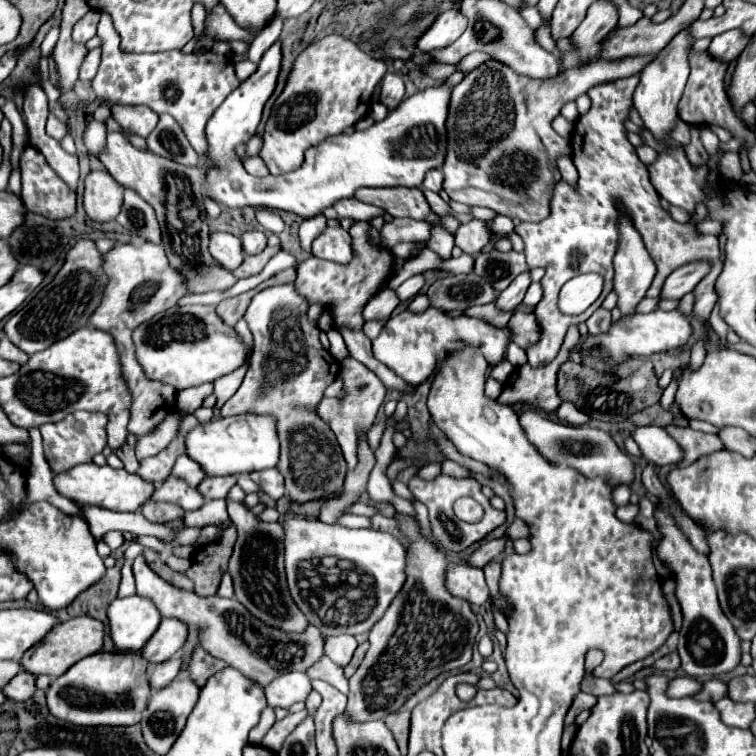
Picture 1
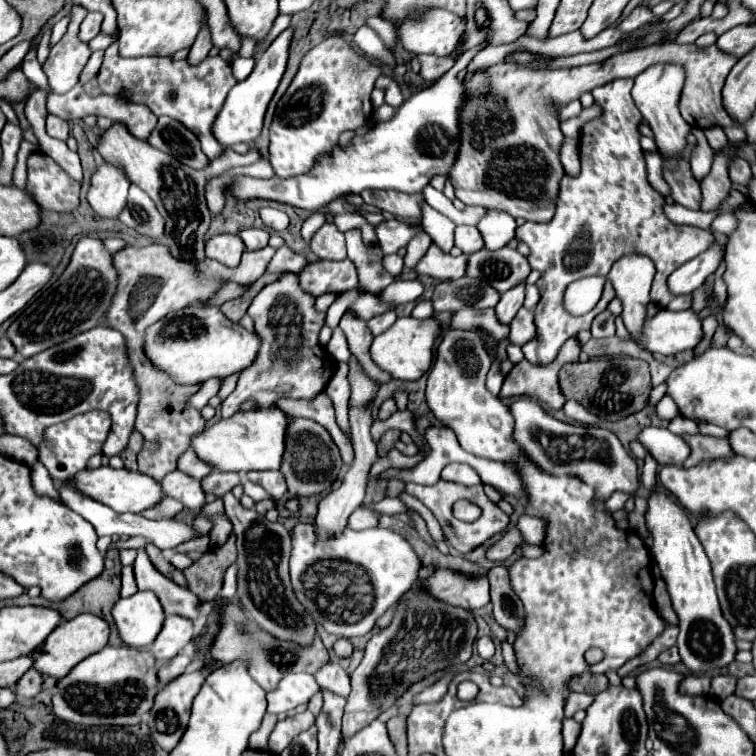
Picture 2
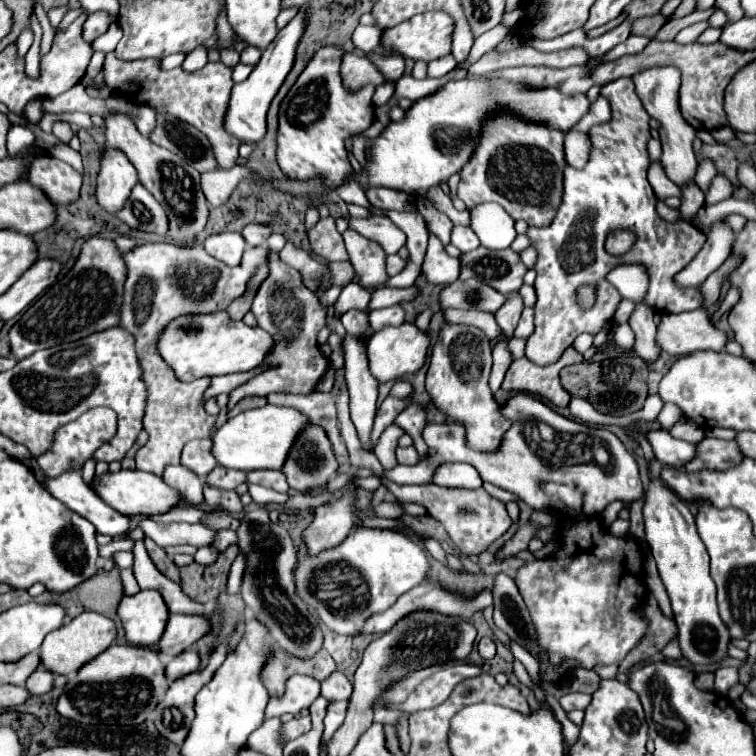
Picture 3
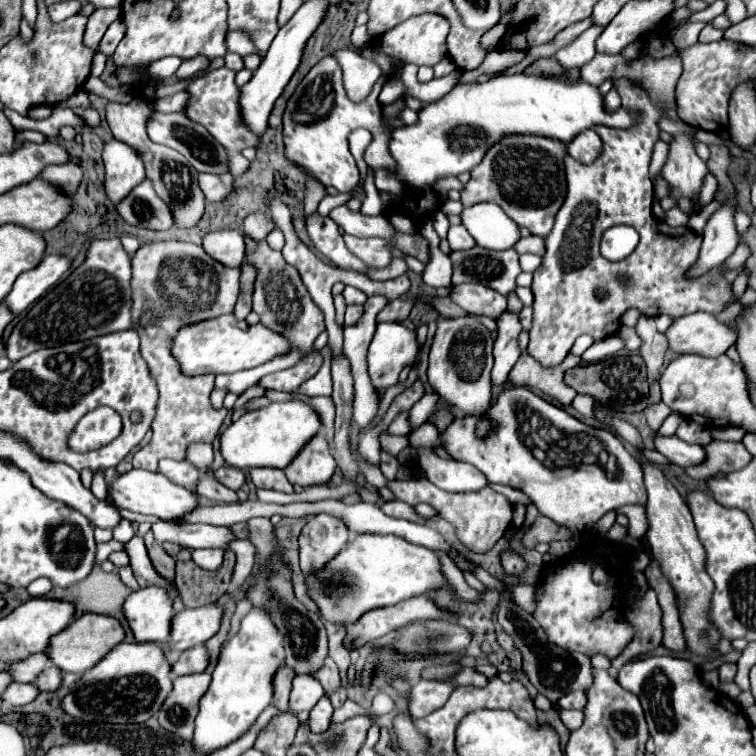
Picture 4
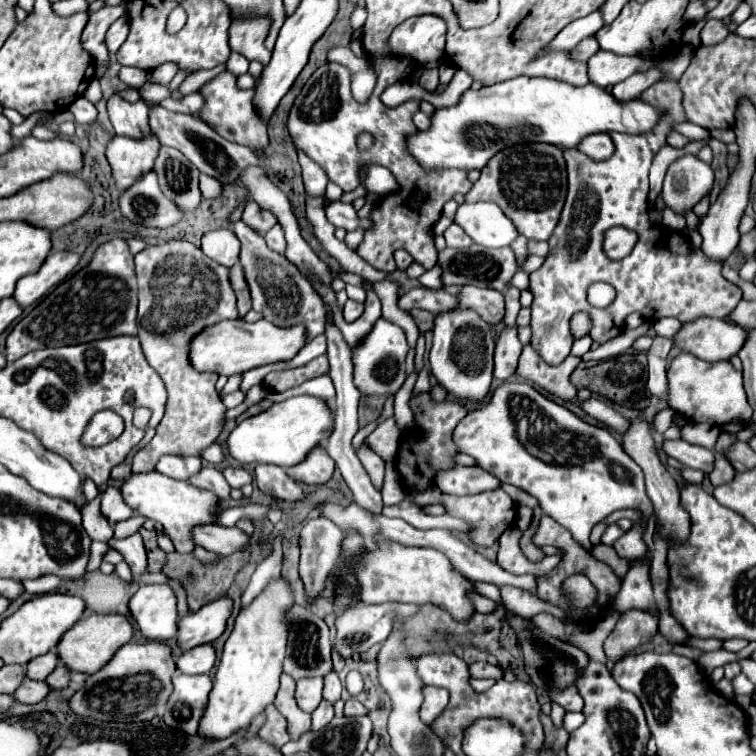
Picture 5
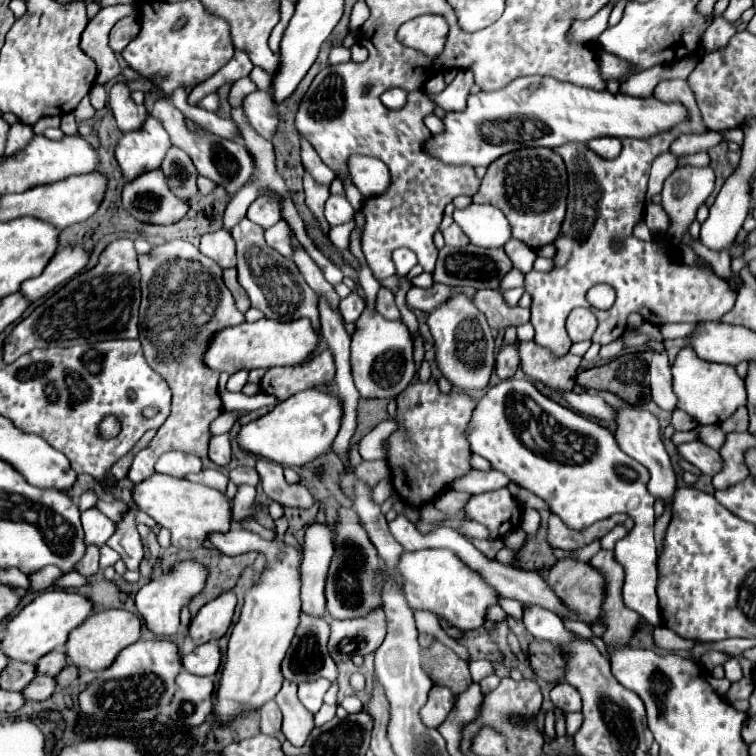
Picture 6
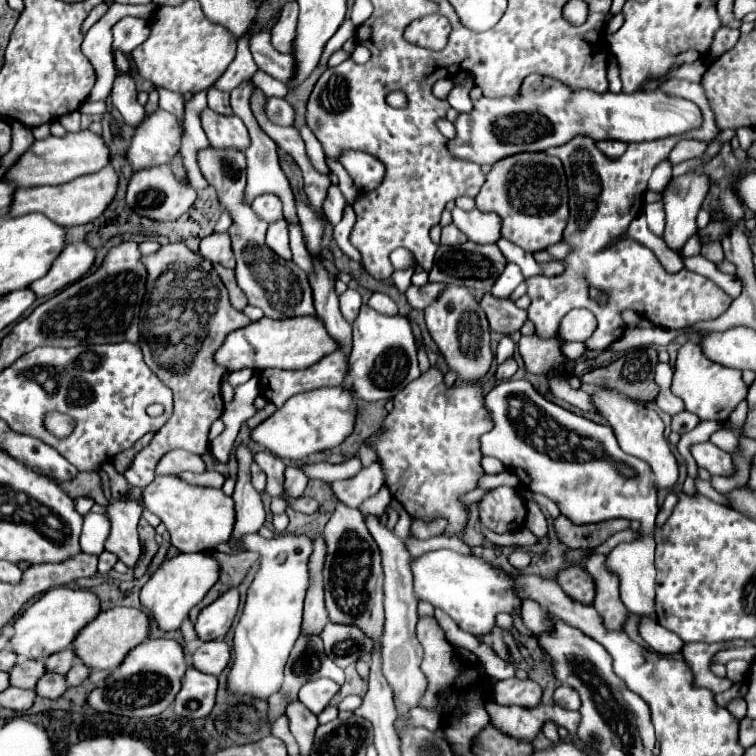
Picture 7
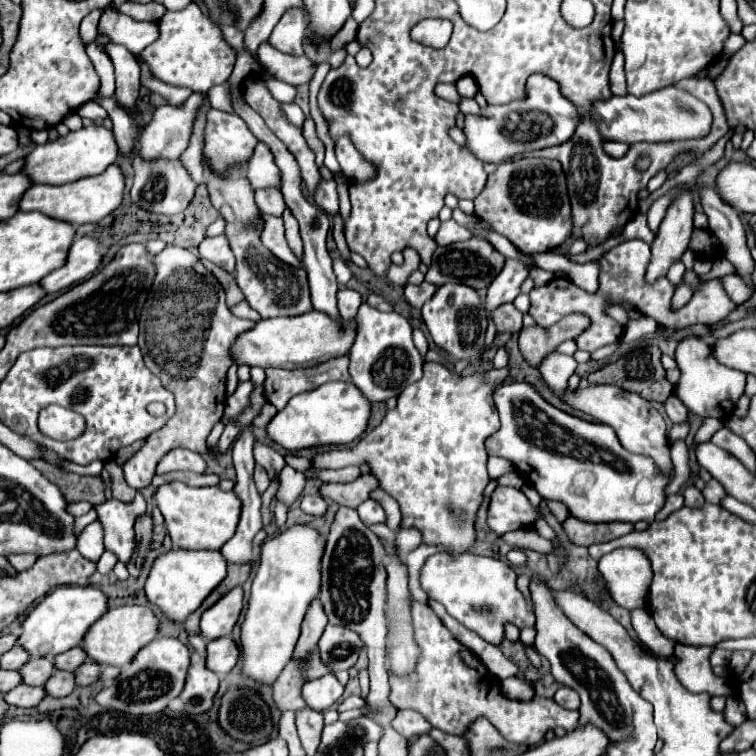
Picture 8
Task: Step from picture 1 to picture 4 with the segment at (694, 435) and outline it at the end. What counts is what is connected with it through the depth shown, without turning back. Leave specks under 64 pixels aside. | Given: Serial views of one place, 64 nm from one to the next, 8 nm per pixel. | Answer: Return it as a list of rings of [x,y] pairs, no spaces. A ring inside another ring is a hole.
[[[712,440],[704,446],[706,458],[698,466],[686,468],[686,474],[694,480],[704,480],[712,474],[728,474],[732,470],[744,468],[748,460],[752,460],[750,452],[744,448],[742,442],[722,442]]]

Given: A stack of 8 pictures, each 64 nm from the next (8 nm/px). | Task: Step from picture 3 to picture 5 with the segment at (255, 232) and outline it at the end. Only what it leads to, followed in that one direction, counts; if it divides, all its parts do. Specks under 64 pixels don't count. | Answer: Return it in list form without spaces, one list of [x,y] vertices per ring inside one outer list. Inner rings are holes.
[[[248,202],[242,212],[242,222],[246,222],[258,234],[266,234],[276,224],[276,218],[272,212],[262,210],[256,202]]]

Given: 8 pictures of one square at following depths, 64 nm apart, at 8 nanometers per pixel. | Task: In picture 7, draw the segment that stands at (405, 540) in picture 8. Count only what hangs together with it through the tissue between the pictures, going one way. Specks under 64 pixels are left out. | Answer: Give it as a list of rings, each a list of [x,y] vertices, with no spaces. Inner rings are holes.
[[[438,516],[436,520],[420,520],[416,518],[414,524],[412,524],[412,534],[416,538],[432,538],[432,536],[438,536],[440,532],[444,532],[448,526],[448,520],[444,516]]]

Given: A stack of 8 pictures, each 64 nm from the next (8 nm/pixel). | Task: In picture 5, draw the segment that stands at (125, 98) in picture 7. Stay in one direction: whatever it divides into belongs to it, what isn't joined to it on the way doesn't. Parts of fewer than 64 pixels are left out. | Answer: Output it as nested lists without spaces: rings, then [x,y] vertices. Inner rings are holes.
[[[114,94],[108,100],[106,108],[108,108],[110,122],[114,126],[114,132],[118,136],[126,136],[132,140],[140,140],[140,138],[148,136],[146,120],[148,120],[148,114],[152,110],[150,104],[146,104],[144,100],[130,104],[130,102],[126,102]]]

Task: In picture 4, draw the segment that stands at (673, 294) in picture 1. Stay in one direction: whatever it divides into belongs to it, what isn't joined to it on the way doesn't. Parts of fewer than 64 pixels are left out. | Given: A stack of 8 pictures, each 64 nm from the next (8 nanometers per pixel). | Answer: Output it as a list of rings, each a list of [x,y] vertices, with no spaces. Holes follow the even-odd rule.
[[[728,200],[726,206],[722,206],[706,224],[704,228],[704,242],[702,242],[702,250],[700,256],[696,260],[696,264],[686,272],[688,278],[700,278],[704,274],[708,274],[712,268],[718,268],[724,264],[724,260],[736,250],[738,242],[740,242],[740,234],[736,232],[734,226],[734,200]]]

